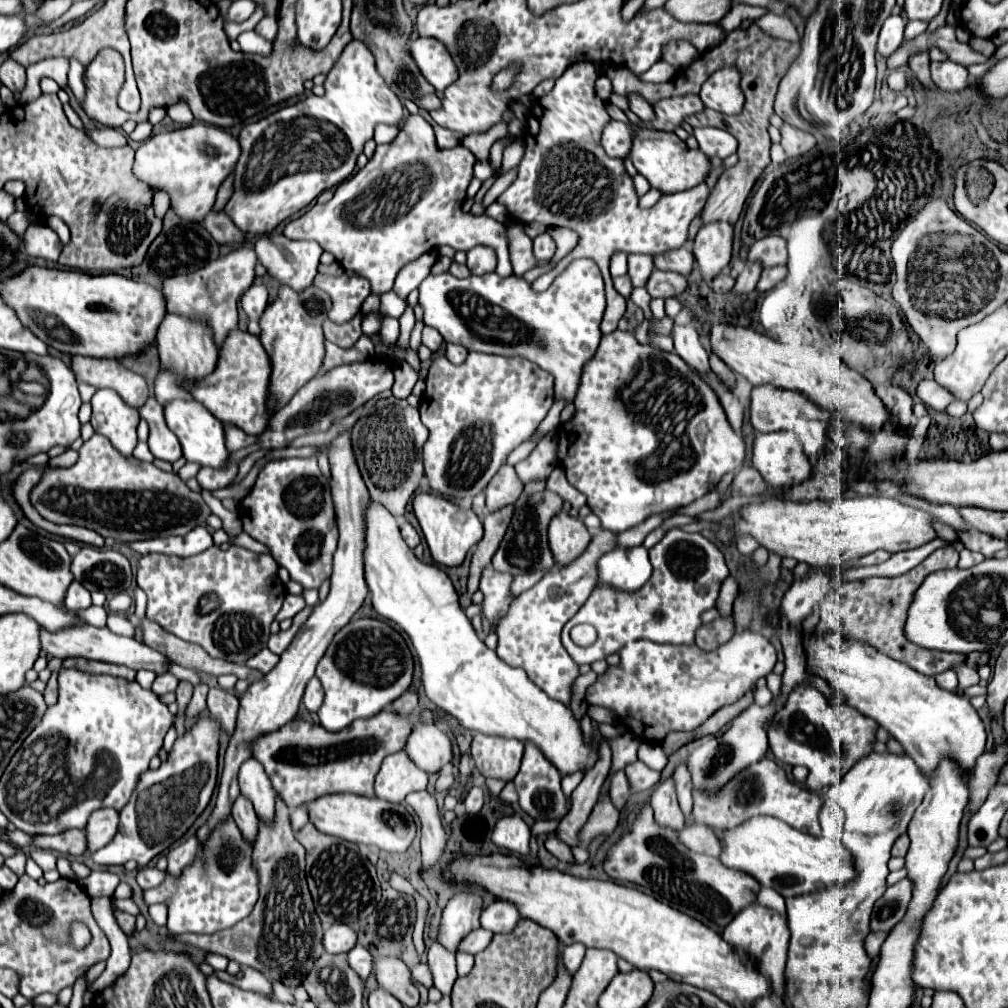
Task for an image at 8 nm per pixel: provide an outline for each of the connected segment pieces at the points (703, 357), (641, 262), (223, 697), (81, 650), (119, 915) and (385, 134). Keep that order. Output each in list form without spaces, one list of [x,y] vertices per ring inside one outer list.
[[[677,326],[673,328],[673,338],[675,338],[675,352],[697,372],[709,374],[709,354],[705,352],[699,334],[695,326]]]
[[[649,254],[628,255],[628,275],[631,276],[631,282],[635,288],[646,285],[653,268],[655,268],[653,256],[649,256]]]
[[[211,688],[209,690],[209,696],[207,696],[209,714],[213,718],[217,718],[221,722],[223,730],[229,732],[229,734],[233,734],[233,728],[235,728],[237,706],[239,706],[239,700],[237,700],[235,694],[231,694],[223,688]]]
[[[73,624],[67,626],[65,630],[57,630],[57,632],[49,632],[45,628],[39,630],[39,642],[41,642],[41,650],[47,656],[55,656],[55,658],[89,658],[89,660],[99,660],[99,662],[111,662],[111,664],[123,664],[129,666],[133,670],[153,670],[157,674],[167,672],[169,666],[169,658],[159,654],[157,650],[151,650],[149,646],[139,644],[135,638],[123,638],[113,634],[107,626],[105,628],[97,628],[91,624]]]
[[[111,898],[111,908],[113,908],[113,916],[115,916],[115,920],[117,920],[119,928],[121,928],[127,936],[133,936],[133,934],[135,934],[135,916],[125,914],[125,912],[121,912],[121,910],[117,910],[117,908],[115,908],[115,904],[113,904],[113,898]]]
[[[377,126],[375,128],[375,142],[377,144],[387,144],[399,134],[397,126]]]

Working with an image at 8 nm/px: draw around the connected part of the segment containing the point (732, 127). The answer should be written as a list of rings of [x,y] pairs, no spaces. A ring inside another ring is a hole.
[[[751,24],[747,30],[743,28],[735,28],[731,34],[729,34],[729,40],[725,40],[723,44],[719,44],[717,48],[713,50],[707,50],[703,52],[697,62],[693,62],[691,66],[679,70],[675,74],[673,80],[669,82],[663,82],[663,84],[649,84],[649,82],[643,82],[639,76],[633,74],[631,70],[623,68],[623,66],[611,66],[605,76],[611,80],[611,86],[617,94],[627,95],[633,92],[639,92],[647,98],[647,102],[657,102],[661,98],[669,98],[669,96],[681,96],[681,94],[697,94],[701,90],[701,84],[715,72],[719,70],[721,66],[727,66],[727,64],[733,64],[741,70],[741,76],[743,76],[743,94],[745,94],[745,108],[739,116],[725,116],[725,114],[719,114],[719,112],[713,112],[709,108],[705,108],[703,112],[699,114],[693,114],[687,118],[687,122],[697,128],[697,126],[719,126],[727,132],[731,132],[737,140],[739,140],[739,162],[737,166],[733,168],[727,168],[715,188],[711,190],[709,198],[707,198],[707,204],[701,212],[701,220],[703,224],[711,224],[711,222],[729,222],[729,224],[735,224],[743,206],[745,206],[745,200],[751,192],[751,188],[755,186],[757,178],[763,174],[763,170],[769,166],[769,148],[771,148],[771,140],[769,140],[769,134],[767,134],[767,128],[769,128],[769,118],[773,114],[773,100],[775,100],[775,90],[787,70],[787,66],[791,66],[791,62],[795,60],[795,54],[799,54],[799,44],[793,44],[793,42],[787,42],[787,40],[779,40],[779,38],[771,38],[767,36],[757,24]]]

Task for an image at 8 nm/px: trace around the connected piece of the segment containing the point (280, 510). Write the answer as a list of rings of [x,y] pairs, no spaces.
[[[283,458],[269,462],[261,472],[259,478],[249,492],[241,500],[241,522],[243,530],[255,538],[257,542],[265,544],[269,548],[269,554],[275,558],[275,562],[289,570],[291,580],[303,584],[303,588],[319,588],[325,578],[331,574],[333,554],[337,548],[337,524],[335,524],[335,512],[333,512],[333,500],[331,500],[331,488],[327,478],[317,468],[317,458]]]

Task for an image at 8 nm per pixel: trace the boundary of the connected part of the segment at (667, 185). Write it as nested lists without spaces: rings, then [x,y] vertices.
[[[637,130],[633,148],[629,158],[633,160],[639,174],[643,174],[651,188],[657,188],[661,194],[675,194],[689,190],[707,180],[711,172],[711,160],[701,150],[689,150],[683,140],[679,140],[673,132],[653,132],[653,130]]]

